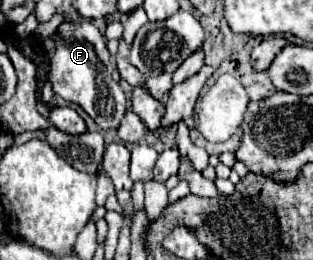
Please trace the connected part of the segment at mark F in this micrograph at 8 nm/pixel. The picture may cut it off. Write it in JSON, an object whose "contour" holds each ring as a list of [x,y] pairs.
{"contour":[[[64,22],[58,26],[56,54],[52,56],[50,82],[54,94],[78,104],[102,130],[118,128],[126,114],[126,96],[112,78],[112,62],[104,36],[90,22]]]}

